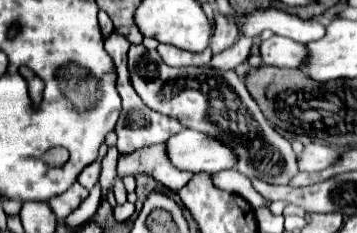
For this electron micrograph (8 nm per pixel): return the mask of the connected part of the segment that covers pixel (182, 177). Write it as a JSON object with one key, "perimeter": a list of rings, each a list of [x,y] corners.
{"perimeter":[[[150,145],[130,155],[120,155],[116,165],[116,179],[124,179],[128,175],[152,177],[154,181],[162,183],[170,191],[182,189],[182,185],[186,185],[188,179],[192,177],[192,173],[178,171],[176,167],[170,165],[164,145]]]}

